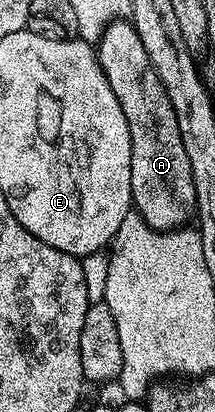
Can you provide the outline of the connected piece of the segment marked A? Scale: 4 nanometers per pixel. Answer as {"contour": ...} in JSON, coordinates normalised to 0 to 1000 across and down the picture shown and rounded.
{"contour":[[[549,49],[512,53],[502,68],[447,95],[442,119],[479,184],[498,184],[498,204],[516,204],[516,223],[535,223],[535,243],[553,243],[553,262],[572,262],[572,282],[591,282],[591,301],[609,311],[619,510],[651,517],[665,536],[712,558],[777,561],[856,551],[884,536],[874,529],[902,527],[916,507],[888,396],[870,388],[870,367],[851,362],[851,330],[833,330],[833,291],[814,291],[814,262],[795,262],[795,243],[740,184],[721,165],[702,165],[702,146],[684,146],[665,97],[647,97],[647,78],[628,78],[614,51]]]}

